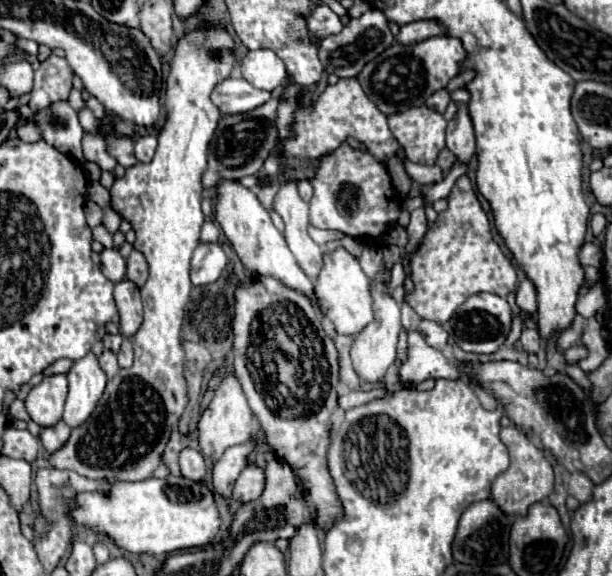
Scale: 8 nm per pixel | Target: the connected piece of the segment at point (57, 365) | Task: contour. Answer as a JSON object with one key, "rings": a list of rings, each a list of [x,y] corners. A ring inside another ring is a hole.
{"rings":[[[63,358],[63,360],[59,360],[59,362],[53,362],[51,366],[47,366],[45,370],[43,370],[43,376],[53,376],[53,374],[65,374],[69,368],[71,368],[71,360],[67,360],[67,358]]]}

